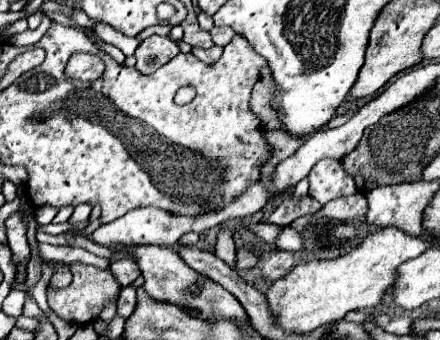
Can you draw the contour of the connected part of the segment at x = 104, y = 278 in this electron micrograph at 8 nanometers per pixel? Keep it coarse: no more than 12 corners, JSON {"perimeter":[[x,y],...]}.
{"perimeter":[[72,262],[66,288],[48,286],[48,306],[66,322],[90,324],[118,296],[110,270]]}

